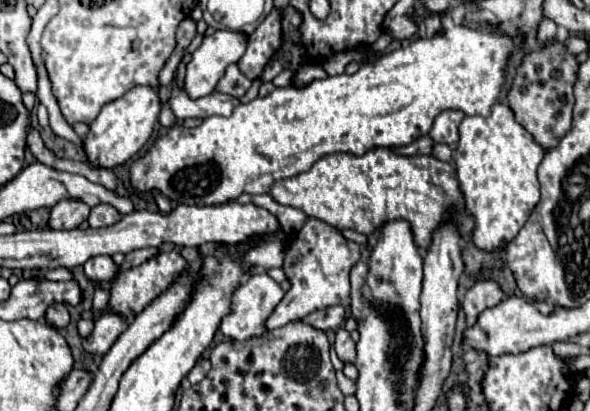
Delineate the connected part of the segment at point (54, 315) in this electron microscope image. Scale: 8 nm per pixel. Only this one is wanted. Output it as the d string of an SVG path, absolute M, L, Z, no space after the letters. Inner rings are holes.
M53 304L51 308L47 308L45 322L53 328L65 328L69 324L69 312L67 312L65 304Z

